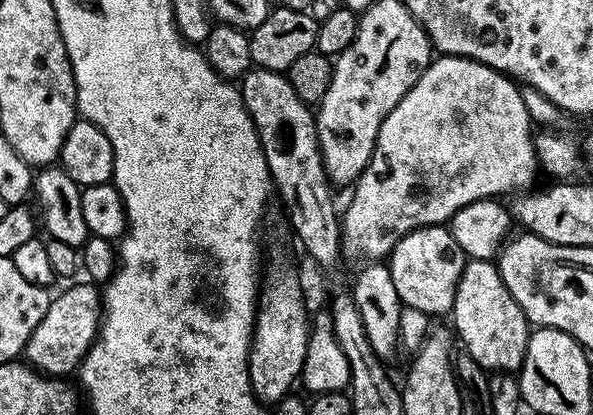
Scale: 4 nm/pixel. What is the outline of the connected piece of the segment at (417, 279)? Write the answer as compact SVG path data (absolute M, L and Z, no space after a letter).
M446 226L419 227L401 237L389 256L393 285L397 289L400 304L417 309L428 317L446 316L454 305L454 293L464 262L461 245L453 241L453 233Z

